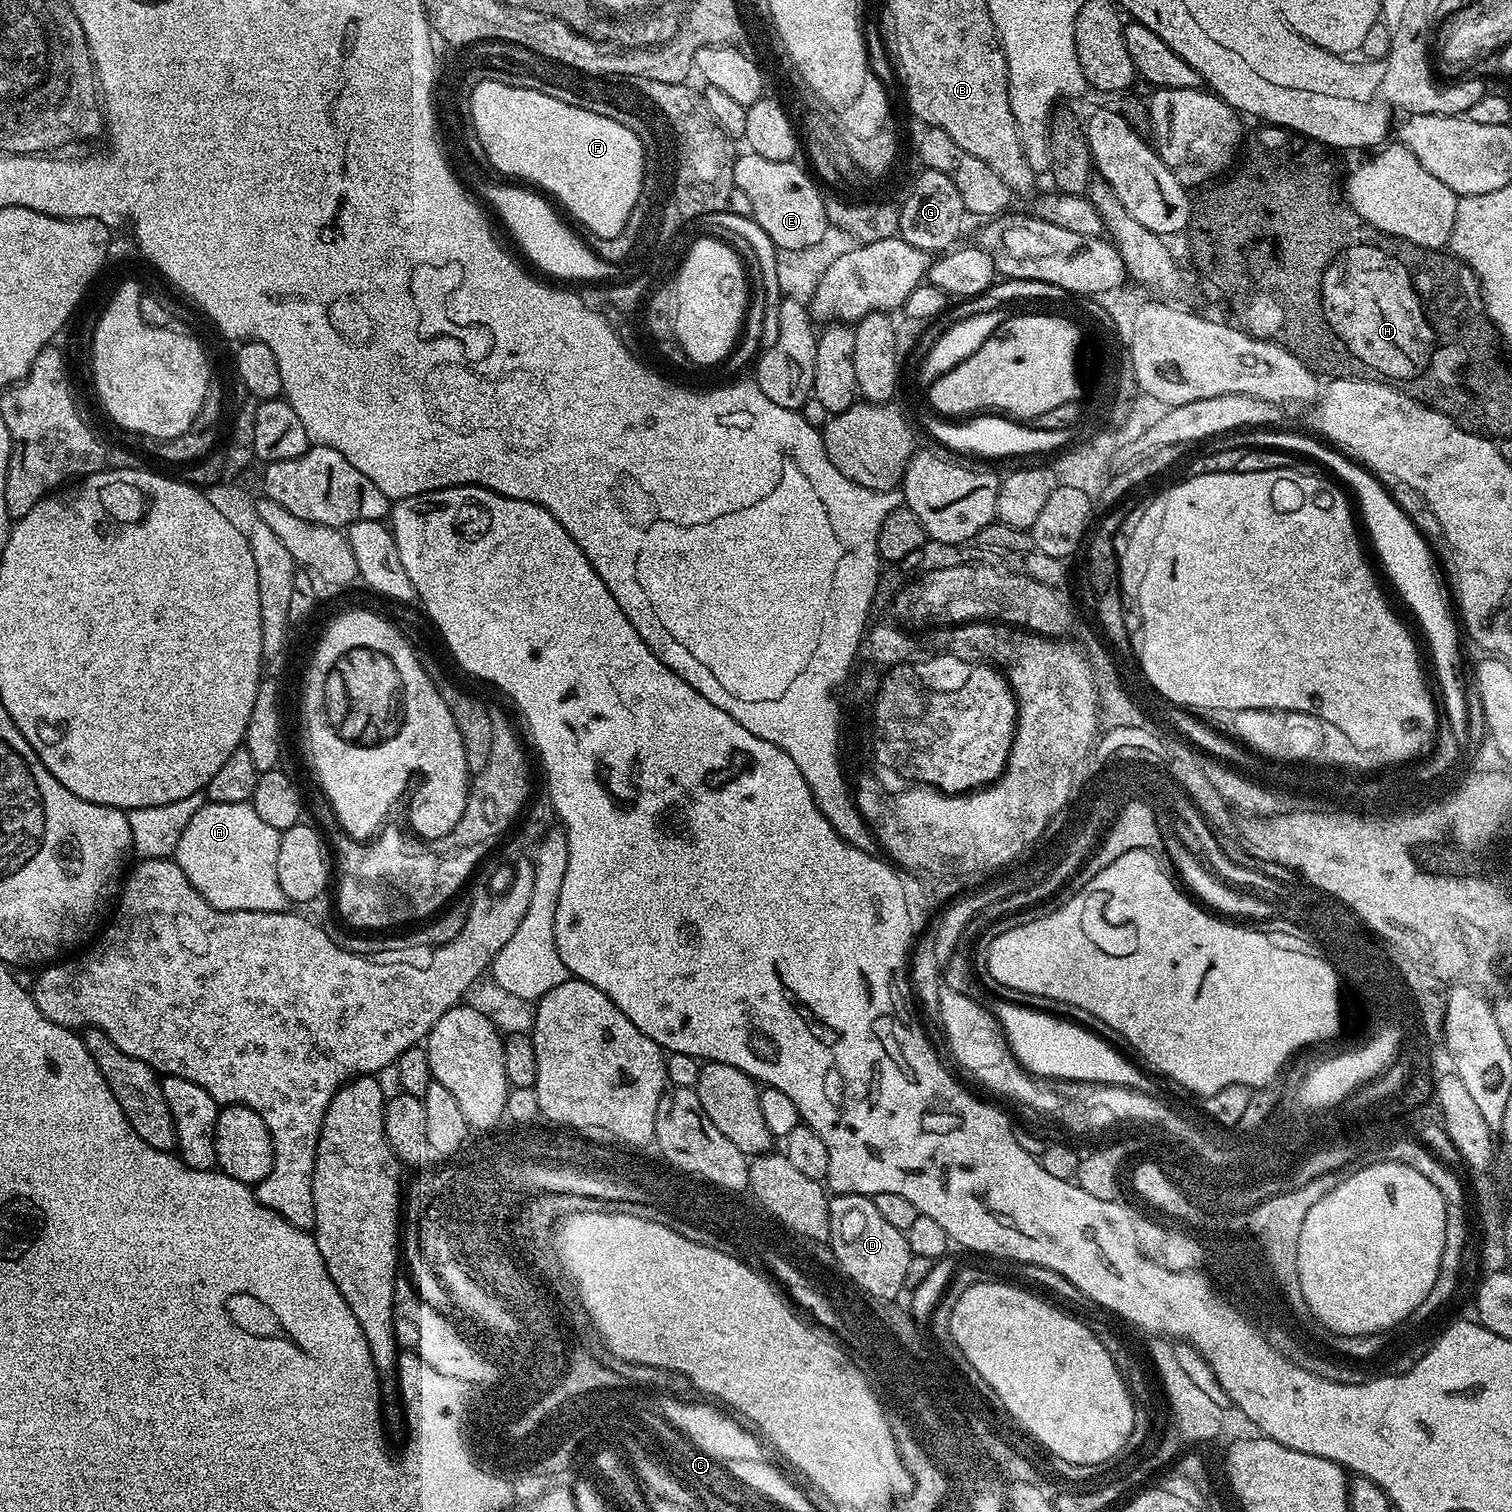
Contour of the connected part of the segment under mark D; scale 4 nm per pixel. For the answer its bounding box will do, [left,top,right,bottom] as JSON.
[827,1195,913,1302]

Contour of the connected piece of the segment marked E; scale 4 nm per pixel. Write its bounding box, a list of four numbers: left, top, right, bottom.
[734,150,830,251]

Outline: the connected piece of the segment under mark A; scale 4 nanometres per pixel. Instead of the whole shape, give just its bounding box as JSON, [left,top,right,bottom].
[175,803,290,912]

